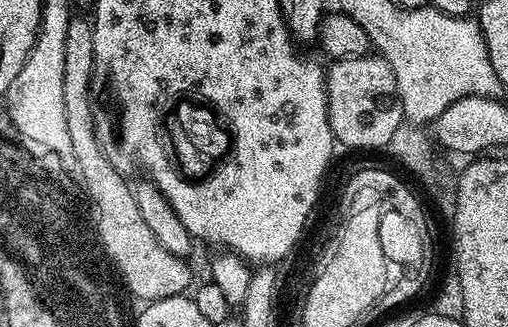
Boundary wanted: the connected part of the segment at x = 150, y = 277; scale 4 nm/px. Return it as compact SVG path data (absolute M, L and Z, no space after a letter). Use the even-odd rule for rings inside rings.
M71 18L68 38L64 44L64 69L60 72L62 79L60 115L61 118L66 118L66 135L70 138L70 151L74 154L79 169L82 170L81 182L84 187L86 182L86 187L90 190L90 199L94 202L94 211L98 214L97 238L129 294L131 291L136 298L142 299L141 301L181 295L190 283L190 271L186 268L187 260L178 258L168 249L164 249L164 245L153 236L152 230L145 225L140 209L137 208L135 192L131 185L129 187L122 180L121 173L106 160L101 145L97 143L94 119L90 116L90 74L96 70L95 57L93 22L89 18Z

